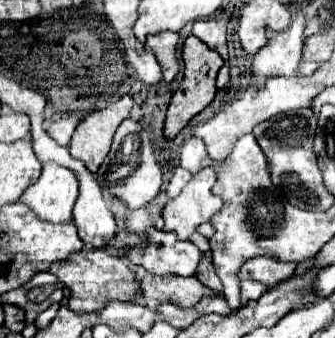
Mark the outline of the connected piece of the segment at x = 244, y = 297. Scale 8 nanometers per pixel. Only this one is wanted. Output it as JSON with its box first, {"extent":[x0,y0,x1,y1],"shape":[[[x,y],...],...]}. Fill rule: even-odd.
{"extent":[241,280,271,308],"shape":[[[243,280],[243,282],[241,282],[241,308],[247,306],[249,300],[259,300],[259,296],[265,294],[267,290],[271,290],[271,288],[269,288],[269,286],[263,286],[261,282]]]}

